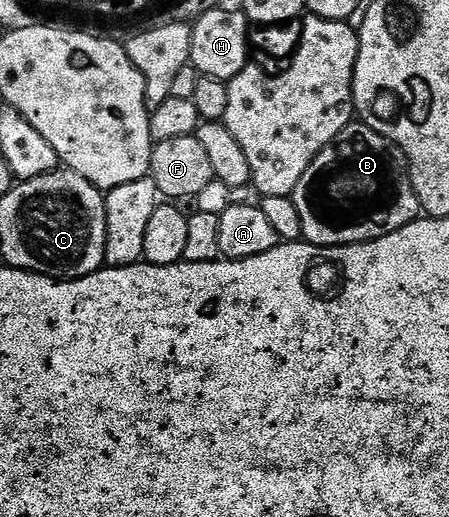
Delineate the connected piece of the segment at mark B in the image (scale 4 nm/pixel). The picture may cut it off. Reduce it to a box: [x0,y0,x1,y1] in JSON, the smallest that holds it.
[291,121,422,249]

